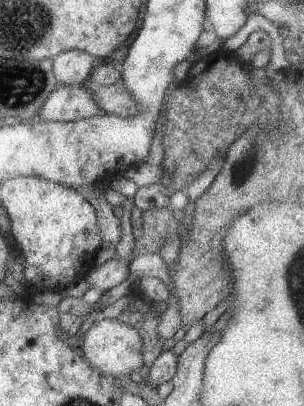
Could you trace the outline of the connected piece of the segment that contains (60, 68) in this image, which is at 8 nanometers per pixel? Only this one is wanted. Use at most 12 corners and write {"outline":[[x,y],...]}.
{"outline":[[78,50],[53,57],[61,85],[78,86],[89,77],[93,57]]}

